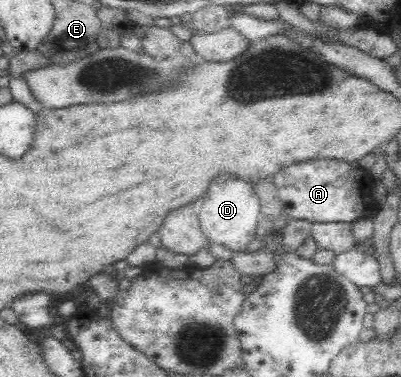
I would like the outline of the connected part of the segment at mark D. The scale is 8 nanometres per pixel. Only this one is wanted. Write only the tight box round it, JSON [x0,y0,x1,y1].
[197,174,260,252]

